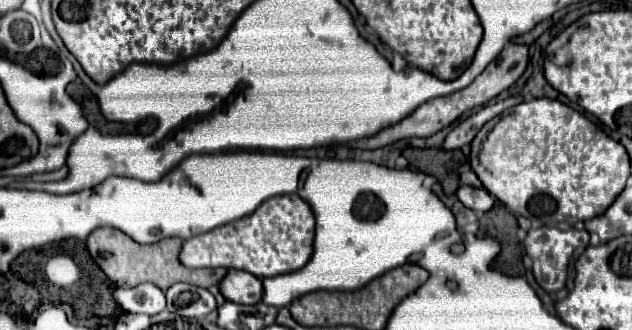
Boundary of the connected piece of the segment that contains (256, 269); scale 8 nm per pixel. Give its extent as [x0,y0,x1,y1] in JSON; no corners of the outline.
[180,195,316,279]

